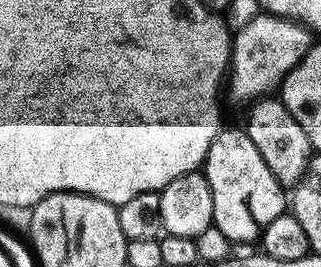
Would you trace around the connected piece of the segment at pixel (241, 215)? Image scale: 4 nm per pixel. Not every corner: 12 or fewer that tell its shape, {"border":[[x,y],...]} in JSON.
{"border":[[247,130],[221,131],[202,164],[212,222],[259,240],[286,191]]}

